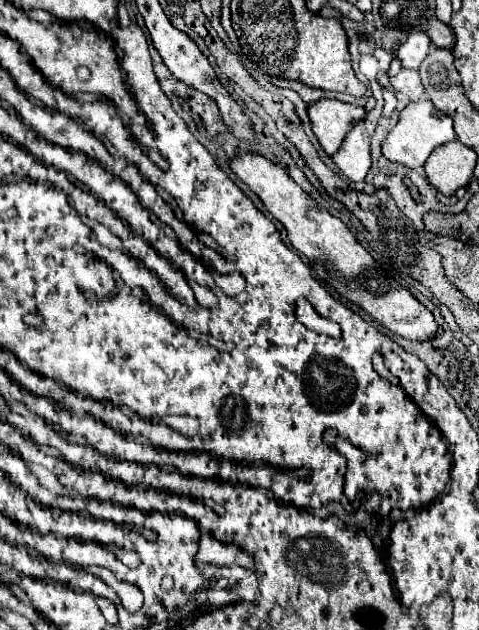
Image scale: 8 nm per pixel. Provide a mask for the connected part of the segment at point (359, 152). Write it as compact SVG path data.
M376 77L368 79L370 83L370 91L376 99L376 107L372 111L368 111L368 115L352 127L352 131L348 133L348 137L344 139L342 147L336 151L336 155L332 155L336 167L350 179L350 181L364 181L366 173L372 167L372 157L370 157L370 139L374 135L378 117L382 113L384 107L384 99L382 99L382 89L376 81Z

